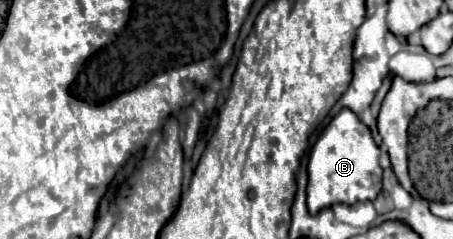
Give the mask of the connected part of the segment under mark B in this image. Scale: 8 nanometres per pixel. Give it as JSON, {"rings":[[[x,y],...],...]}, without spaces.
{"rings":[[[342,109],[320,133],[310,151],[308,161],[307,207],[311,215],[334,203],[350,203],[376,199],[382,189],[382,167],[378,163],[380,149],[370,129],[350,109]]]}

